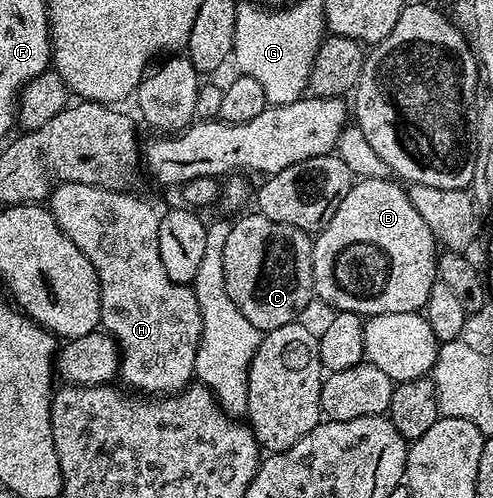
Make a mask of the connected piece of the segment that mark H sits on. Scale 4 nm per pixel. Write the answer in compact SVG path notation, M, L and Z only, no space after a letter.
M60 183L49 196L49 210L65 237L89 257L89 265L93 265L97 273L101 297L99 321L102 330L114 337L119 346L118 378L124 379L128 388L136 387L131 388L136 392L151 397L171 397L184 390L195 375L201 311L197 309L194 286L169 281L169 273L165 273L165 265L161 265L161 249L157 245L160 212L131 194L84 183Z

